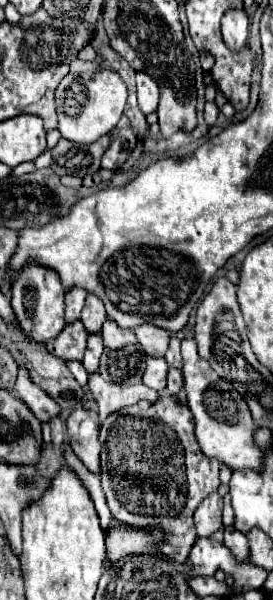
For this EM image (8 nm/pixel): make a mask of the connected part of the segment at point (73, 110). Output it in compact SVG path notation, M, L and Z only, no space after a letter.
M102 70L96 74L74 74L70 72L56 90L56 110L58 110L58 130L62 138L82 144L96 142L102 134L108 134L120 120L126 106L126 84L112 70Z

